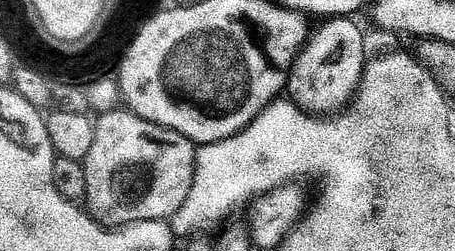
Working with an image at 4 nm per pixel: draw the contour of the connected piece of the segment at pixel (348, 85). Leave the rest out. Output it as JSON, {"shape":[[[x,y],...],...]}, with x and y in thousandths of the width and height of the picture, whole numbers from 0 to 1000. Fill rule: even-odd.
{"shape":[[[734,68],[710,88],[716,96],[692,139],[688,127],[655,207],[646,263],[633,287],[633,378],[664,438],[684,450],[732,446],[785,363],[796,287],[804,275],[809,215],[804,155],[778,88],[769,68]]]}

